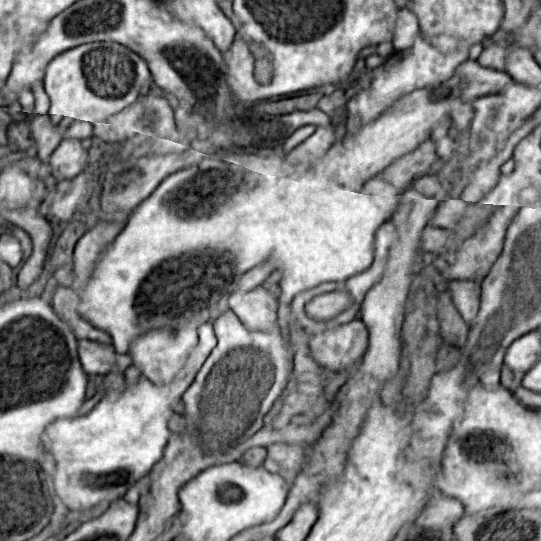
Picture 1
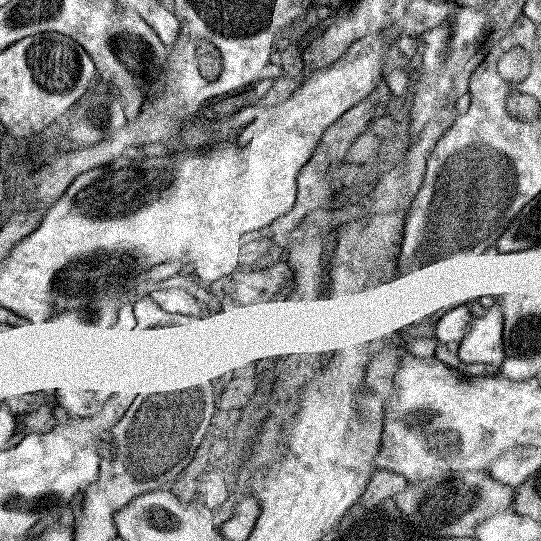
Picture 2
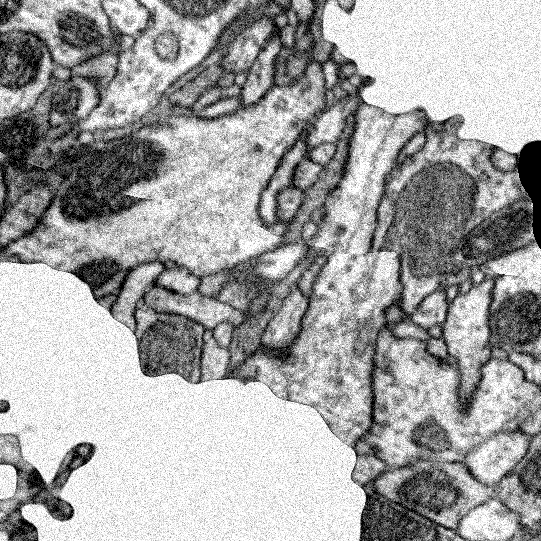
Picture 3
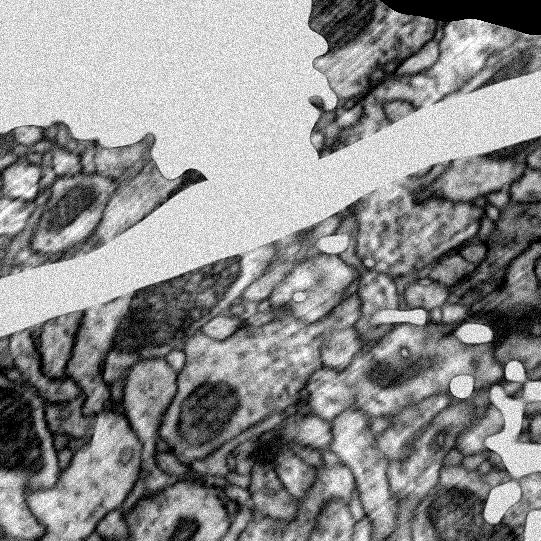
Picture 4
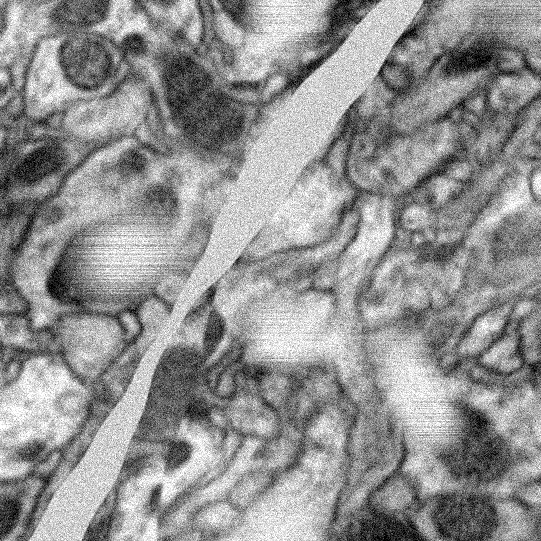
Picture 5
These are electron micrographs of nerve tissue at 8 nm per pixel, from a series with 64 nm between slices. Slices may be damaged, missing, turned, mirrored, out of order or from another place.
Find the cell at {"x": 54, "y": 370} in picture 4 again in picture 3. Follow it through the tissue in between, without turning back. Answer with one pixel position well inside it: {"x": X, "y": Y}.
{"x": 23, "y": 219}

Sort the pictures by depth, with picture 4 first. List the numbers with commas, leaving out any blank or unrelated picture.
4, 5, 1, 2, 3

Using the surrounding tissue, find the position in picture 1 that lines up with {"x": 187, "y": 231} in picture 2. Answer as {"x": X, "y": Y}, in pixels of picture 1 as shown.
{"x": 271, "y": 236}

